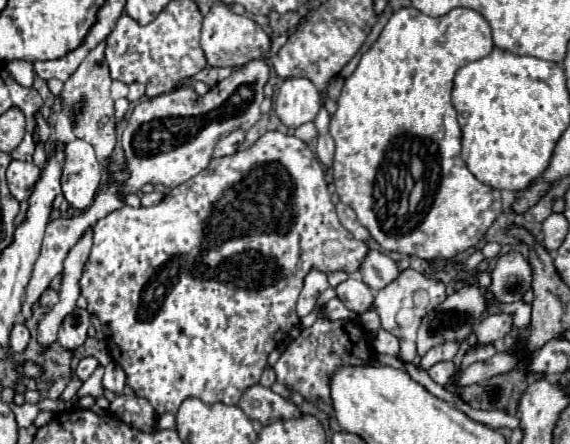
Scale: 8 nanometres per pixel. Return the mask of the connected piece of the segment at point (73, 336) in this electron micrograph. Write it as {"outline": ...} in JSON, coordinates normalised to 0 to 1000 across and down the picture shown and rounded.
{"outline":[[[132,696],[121,714],[111,718],[107,741],[104,741],[104,773],[114,791],[132,791],[139,786],[153,755],[156,741],[156,705],[149,696]]]}

